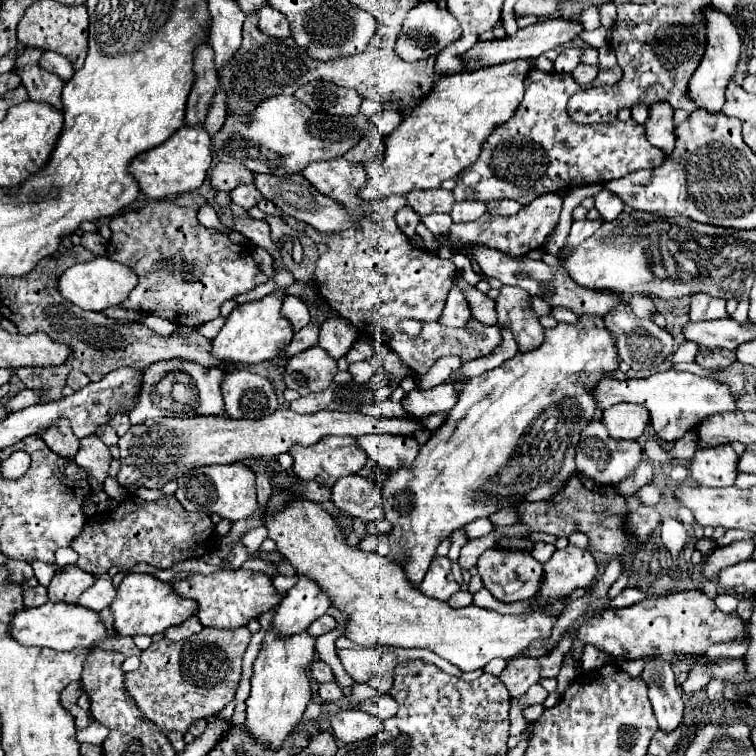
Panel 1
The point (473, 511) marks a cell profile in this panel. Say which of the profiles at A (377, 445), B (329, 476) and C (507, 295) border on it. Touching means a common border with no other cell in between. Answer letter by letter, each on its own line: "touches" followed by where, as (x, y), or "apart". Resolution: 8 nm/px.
A: touches (407, 465)
B: apart
C: touches (537, 346)

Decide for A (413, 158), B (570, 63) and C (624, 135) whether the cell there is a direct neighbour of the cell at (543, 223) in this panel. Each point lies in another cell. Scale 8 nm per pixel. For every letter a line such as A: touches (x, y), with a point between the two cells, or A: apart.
A: apart
B: apart
C: touches (540, 195)

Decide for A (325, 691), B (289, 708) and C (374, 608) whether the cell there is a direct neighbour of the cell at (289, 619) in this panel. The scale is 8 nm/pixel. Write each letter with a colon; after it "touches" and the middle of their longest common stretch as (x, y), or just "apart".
A: apart
B: touches (287, 634)
C: touches (319, 585)

